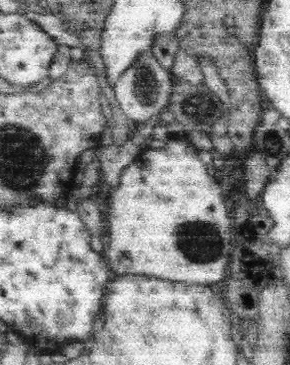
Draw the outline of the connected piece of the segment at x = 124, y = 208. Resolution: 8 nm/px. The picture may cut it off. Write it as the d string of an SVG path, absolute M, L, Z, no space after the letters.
M185 134L169 135L165 145L157 148L145 148L137 152L137 155L133 157L131 163L127 163L121 173L117 175L117 183L113 186L108 186L108 199L107 199L107 216L103 217L103 220L107 221L107 224L102 226L102 230L107 232L107 248L103 251L104 258L107 261L108 267L114 277L137 277L145 276L146 278L157 279L159 281L169 282L182 282L185 284L209 284L219 283L219 279L224 281L223 275L227 273L227 253L231 249L231 218L227 211L228 205L225 205L223 200L223 193L221 188L217 184L217 179L213 178L209 171L207 171L207 164L203 163L201 157L199 157L199 150L201 147L197 147L197 144Z

